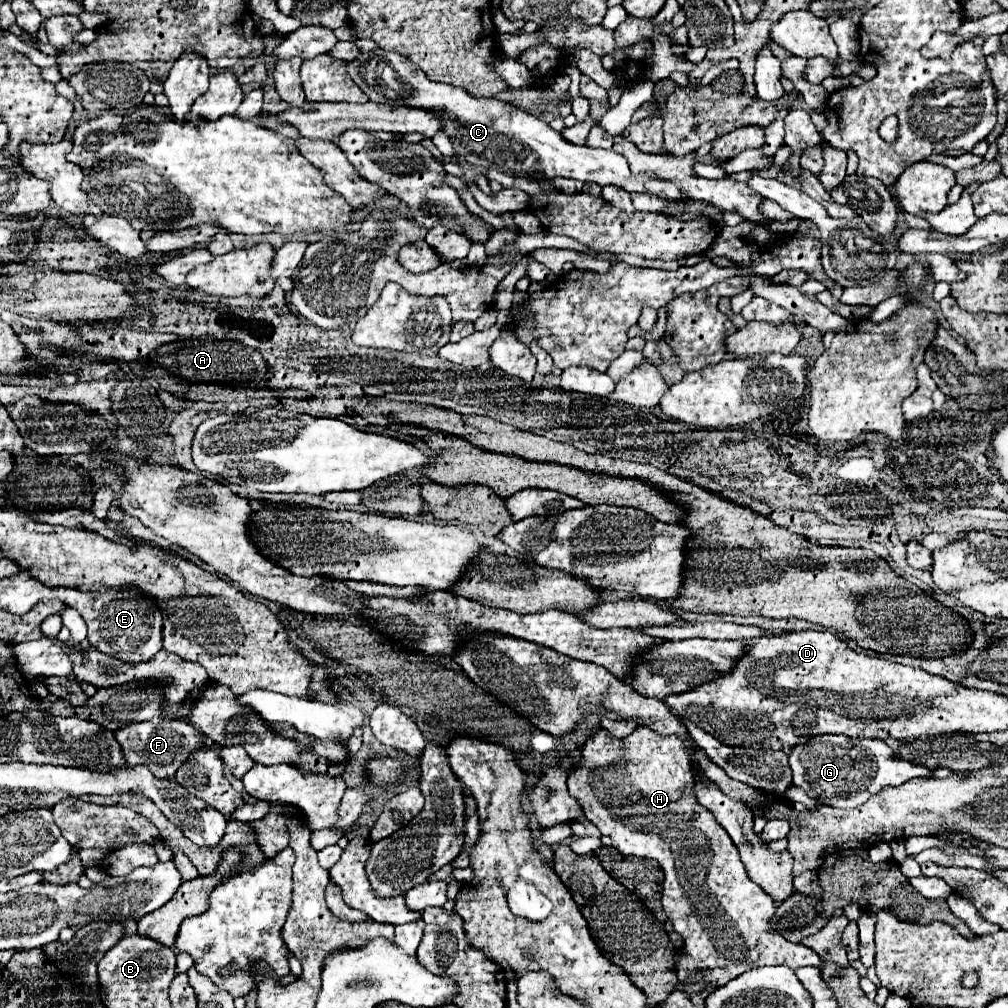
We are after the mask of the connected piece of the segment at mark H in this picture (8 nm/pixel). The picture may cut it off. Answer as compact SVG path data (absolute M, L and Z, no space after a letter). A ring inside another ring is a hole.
M639 725L631 735L623 739L613 737L607 729L599 729L583 745L581 761L571 771L567 781L569 793L581 803L585 817L601 831L601 835L611 837L615 849L619 849L623 855L655 859L661 865L665 873L661 903L675 931L685 941L683 951L689 955L677 967L679 981L687 981L687 977L695 971L725 971L725 975L705 975L703 983L689 985L687 993L693 995L709 987L709 983L717 987L725 985L747 969L759 965L787 965L791 969L805 965L821 967L823 961L815 951L807 949L805 945L791 943L769 929L769 917L775 913L775 901L747 877L731 837L715 821L713 813L699 805L695 797L695 769L691 769L689 755L691 747L683 739L663 737L647 725Z

